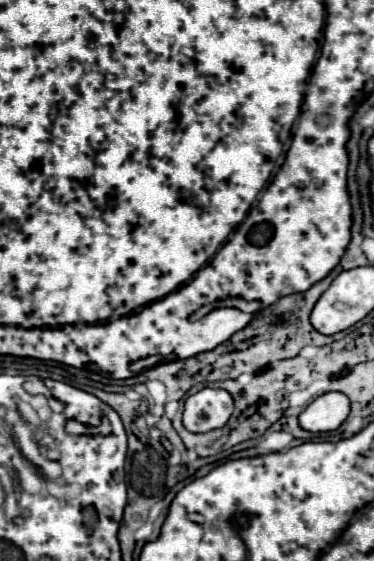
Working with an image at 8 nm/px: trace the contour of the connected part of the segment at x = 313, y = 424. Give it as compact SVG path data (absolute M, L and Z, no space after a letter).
M326 392L318 396L302 414L300 426L308 432L332 432L350 414L350 400L342 392Z

